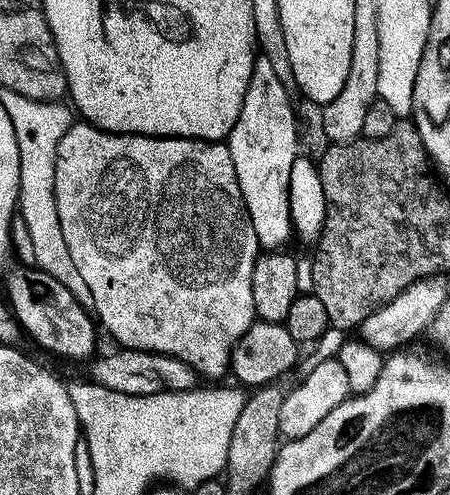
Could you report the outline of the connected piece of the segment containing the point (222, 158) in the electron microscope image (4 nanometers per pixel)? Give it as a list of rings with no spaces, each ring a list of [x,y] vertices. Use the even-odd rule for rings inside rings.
[[[75,122],[57,146],[53,194],[65,246],[69,246],[69,255],[73,257],[73,263],[77,265],[85,286],[89,286],[89,294],[93,294],[90,307],[98,323],[107,327],[108,334],[116,340],[114,343],[125,348],[176,356],[203,378],[226,377],[231,367],[231,349],[235,341],[240,340],[245,330],[249,330],[249,326],[257,320],[253,306],[253,266],[261,254],[258,236],[254,233],[250,216],[243,204],[237,172],[226,143],[190,140],[184,136],[128,136],[125,132],[102,132],[89,123]]]

